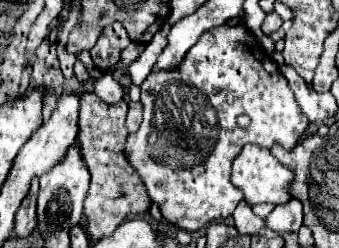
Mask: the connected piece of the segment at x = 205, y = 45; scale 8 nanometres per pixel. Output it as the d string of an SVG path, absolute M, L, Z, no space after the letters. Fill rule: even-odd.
M246 16L240 18L238 26L218 26L204 32L188 52L188 58L184 58L184 64L180 64L180 70L174 70L172 74L150 74L140 86L144 120L140 130L128 136L126 158L144 180L148 196L160 206L162 216L188 232L230 218L238 202L244 198L244 194L230 182L232 162L244 144L252 142L262 148L280 144L282 148L292 150L310 126L310 120L296 104L294 92L278 64L274 64L262 50L260 42L248 32L244 22ZM240 114L250 118L248 126L238 126L236 118Z

